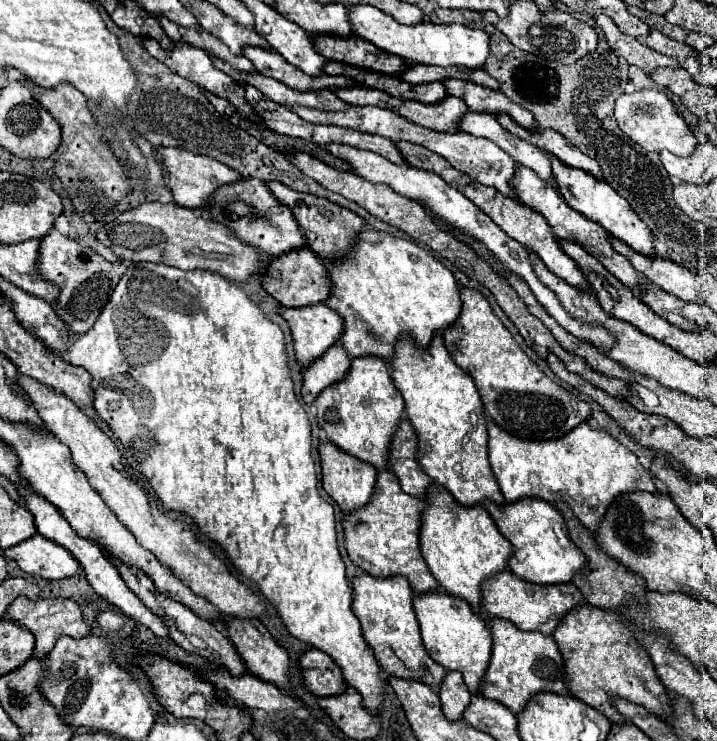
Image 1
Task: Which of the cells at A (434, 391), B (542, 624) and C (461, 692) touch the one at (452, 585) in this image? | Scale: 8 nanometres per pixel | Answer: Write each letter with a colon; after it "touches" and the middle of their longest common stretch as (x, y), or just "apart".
A: touches (455, 499)
B: touches (481, 591)
C: apart

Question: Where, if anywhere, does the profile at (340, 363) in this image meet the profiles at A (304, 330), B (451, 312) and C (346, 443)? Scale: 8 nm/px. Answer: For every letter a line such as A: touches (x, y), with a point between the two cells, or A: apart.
A: touches (323, 354)
B: touches (345, 349)
C: touches (333, 384)

